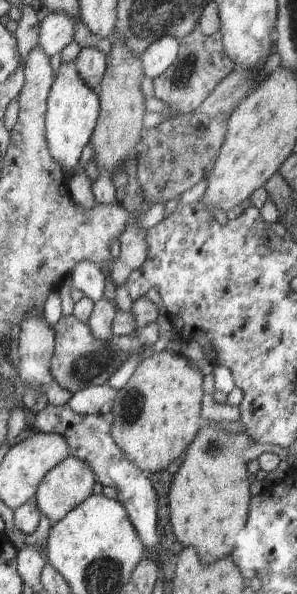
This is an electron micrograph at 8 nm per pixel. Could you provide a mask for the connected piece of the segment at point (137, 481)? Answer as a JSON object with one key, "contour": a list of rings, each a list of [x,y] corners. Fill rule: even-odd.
{"contour":[[[46,406],[40,413],[34,413],[31,418],[34,432],[55,433],[65,439],[69,454],[88,464],[94,472],[97,482],[104,487],[114,488],[119,496],[118,499],[126,508],[130,521],[146,550],[146,556],[153,558],[158,554],[160,538],[158,538],[158,498],[148,474],[136,467],[124,452],[118,448],[112,437],[113,414],[81,416],[71,412],[67,406]]]}

